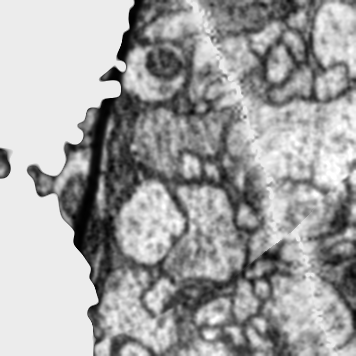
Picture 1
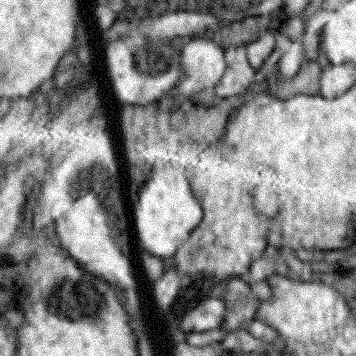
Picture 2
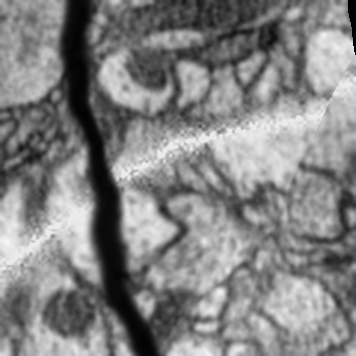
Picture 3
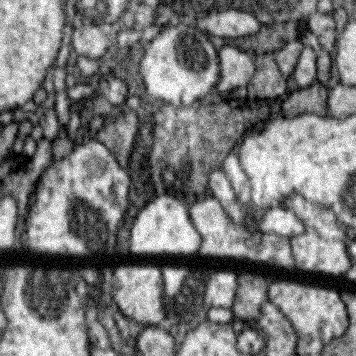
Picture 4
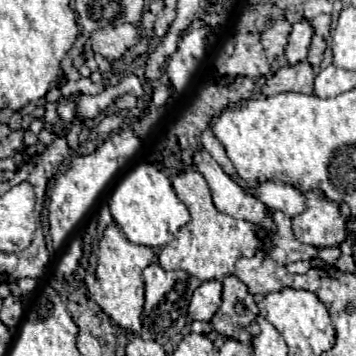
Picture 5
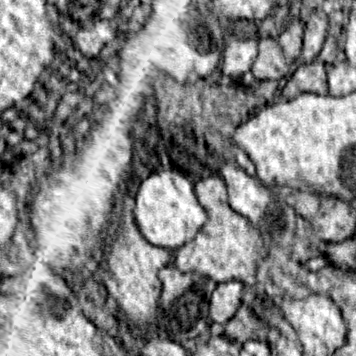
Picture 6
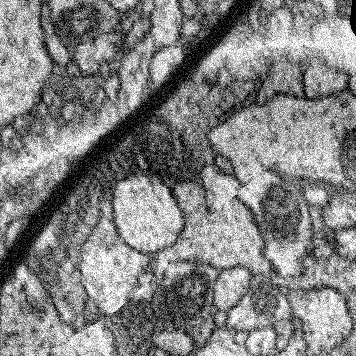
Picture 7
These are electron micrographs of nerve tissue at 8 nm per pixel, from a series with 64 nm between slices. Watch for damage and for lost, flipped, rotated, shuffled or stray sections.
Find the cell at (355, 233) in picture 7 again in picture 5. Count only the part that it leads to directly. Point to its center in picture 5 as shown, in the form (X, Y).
(329, 255)

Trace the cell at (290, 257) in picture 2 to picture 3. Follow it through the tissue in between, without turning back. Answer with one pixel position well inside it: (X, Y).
(296, 260)

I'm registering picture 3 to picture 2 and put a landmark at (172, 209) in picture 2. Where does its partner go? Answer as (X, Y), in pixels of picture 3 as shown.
(131, 229)

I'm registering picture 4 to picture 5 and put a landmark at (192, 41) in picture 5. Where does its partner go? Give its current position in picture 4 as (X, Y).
(169, 37)

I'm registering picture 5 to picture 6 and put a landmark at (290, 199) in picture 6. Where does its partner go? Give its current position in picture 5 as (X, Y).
(277, 201)

